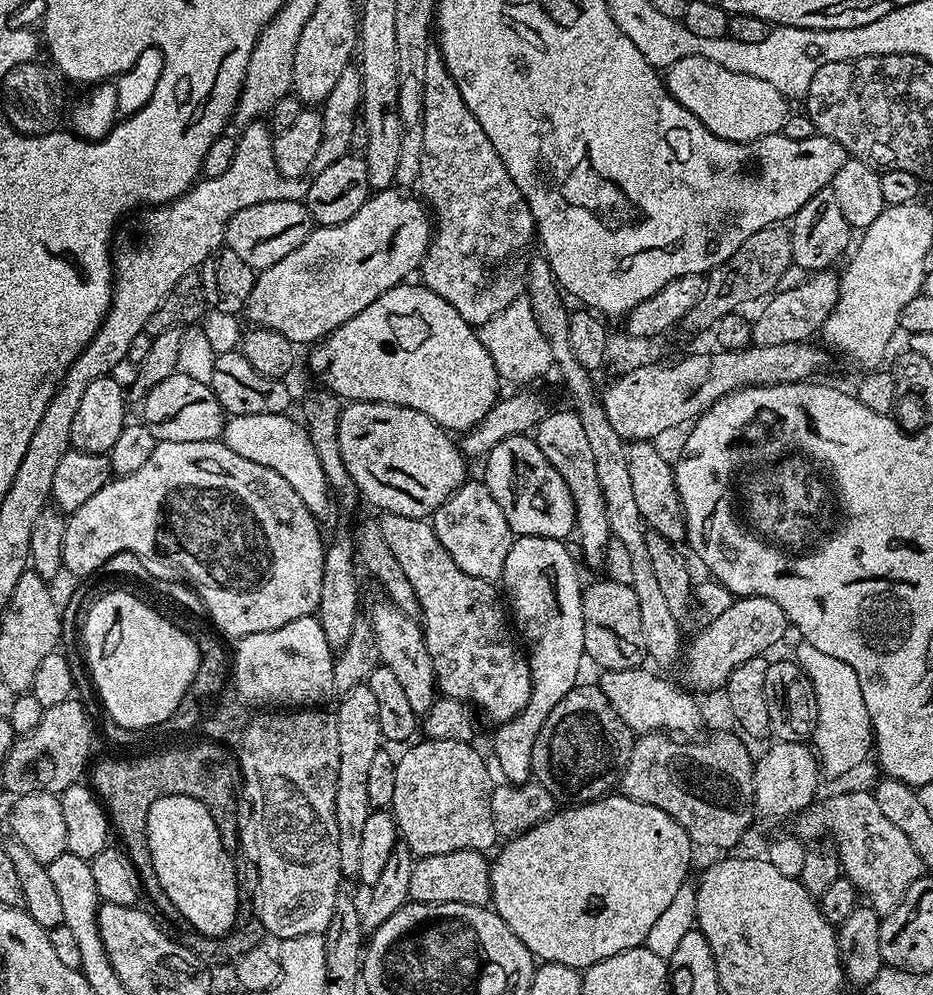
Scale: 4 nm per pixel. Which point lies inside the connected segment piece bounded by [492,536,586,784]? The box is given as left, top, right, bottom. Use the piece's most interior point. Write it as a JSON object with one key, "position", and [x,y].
{"position":[540,577]}

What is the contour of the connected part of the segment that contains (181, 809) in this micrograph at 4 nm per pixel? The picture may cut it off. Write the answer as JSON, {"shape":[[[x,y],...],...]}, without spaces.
{"shape":[[[161,797],[149,810],[147,833],[152,867],[161,882],[162,890],[177,908],[179,919],[183,922],[185,920],[191,931],[203,936],[228,936],[238,924],[239,886],[236,884],[236,868],[226,855],[208,807],[192,797]]]}

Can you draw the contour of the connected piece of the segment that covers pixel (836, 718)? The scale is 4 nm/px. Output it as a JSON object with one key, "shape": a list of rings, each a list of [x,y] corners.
{"shape":[[[797,643],[795,663],[800,665],[804,676],[812,684],[816,695],[816,726],[813,732],[812,746],[817,754],[823,775],[828,779],[840,778],[856,769],[871,755],[875,736],[870,714],[862,695],[858,676],[854,668],[815,649],[810,643]]]}

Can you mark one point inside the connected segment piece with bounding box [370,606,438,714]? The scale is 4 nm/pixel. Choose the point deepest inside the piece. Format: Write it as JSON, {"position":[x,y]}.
{"position":[400,646]}

